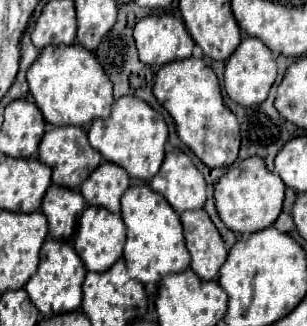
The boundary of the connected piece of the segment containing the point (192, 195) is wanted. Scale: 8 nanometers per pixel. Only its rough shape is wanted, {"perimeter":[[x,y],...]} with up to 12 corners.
{"perimeter":[[167,152],[147,184],[177,214],[205,206],[203,174]]}

